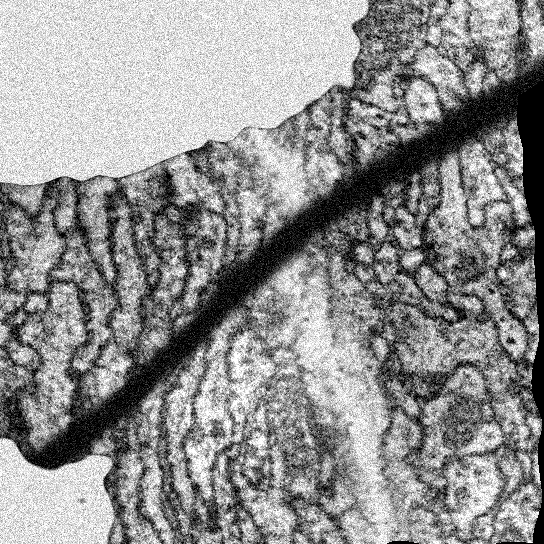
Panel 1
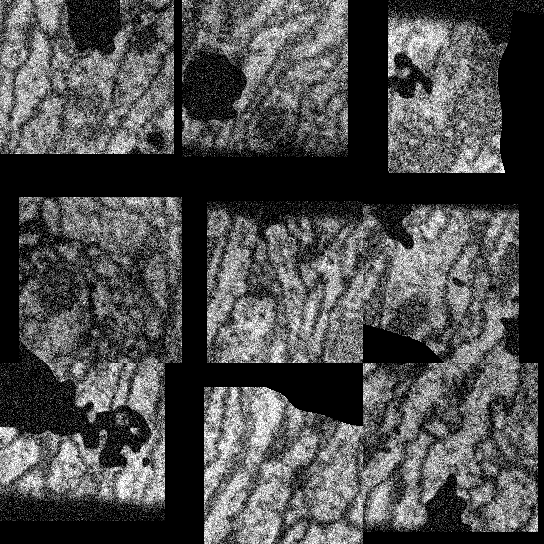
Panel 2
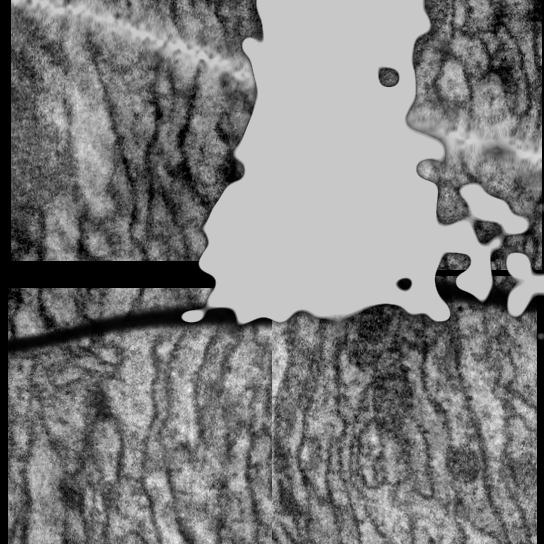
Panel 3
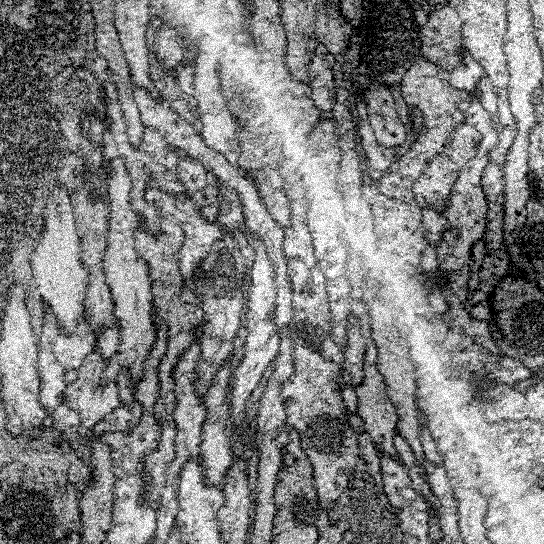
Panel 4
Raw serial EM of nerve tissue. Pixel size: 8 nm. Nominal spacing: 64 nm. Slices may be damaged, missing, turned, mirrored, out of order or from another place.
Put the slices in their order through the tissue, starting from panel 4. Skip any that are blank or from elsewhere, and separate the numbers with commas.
4, 2, 1, 3

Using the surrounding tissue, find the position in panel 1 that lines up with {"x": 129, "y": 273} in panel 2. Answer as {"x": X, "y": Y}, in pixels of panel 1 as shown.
{"x": 412, "y": 314}

